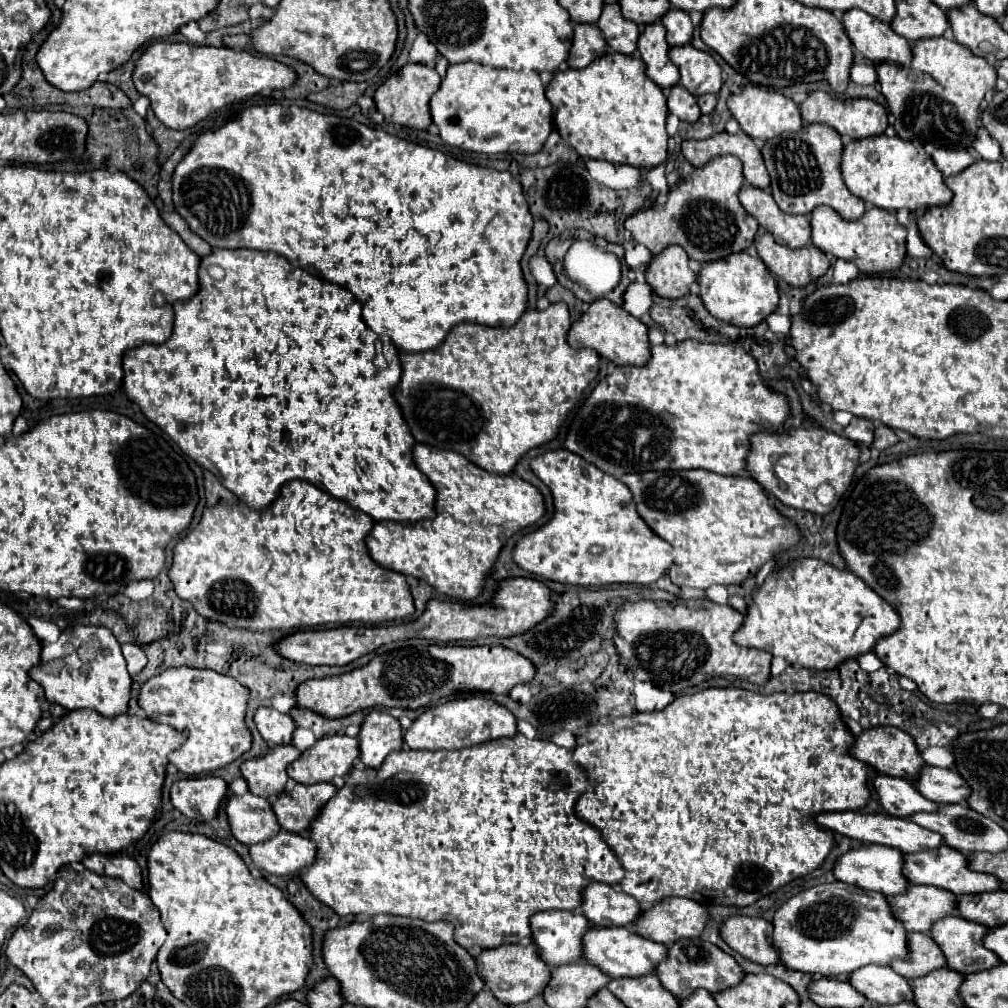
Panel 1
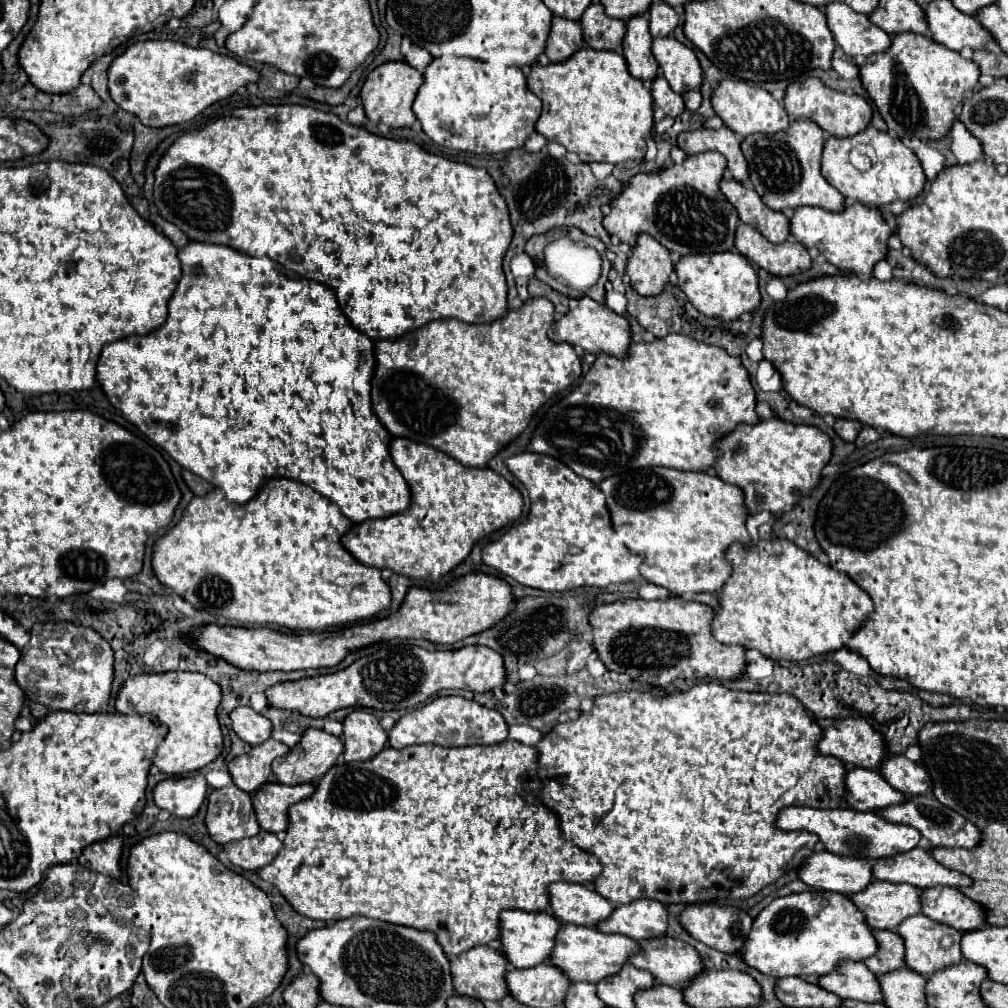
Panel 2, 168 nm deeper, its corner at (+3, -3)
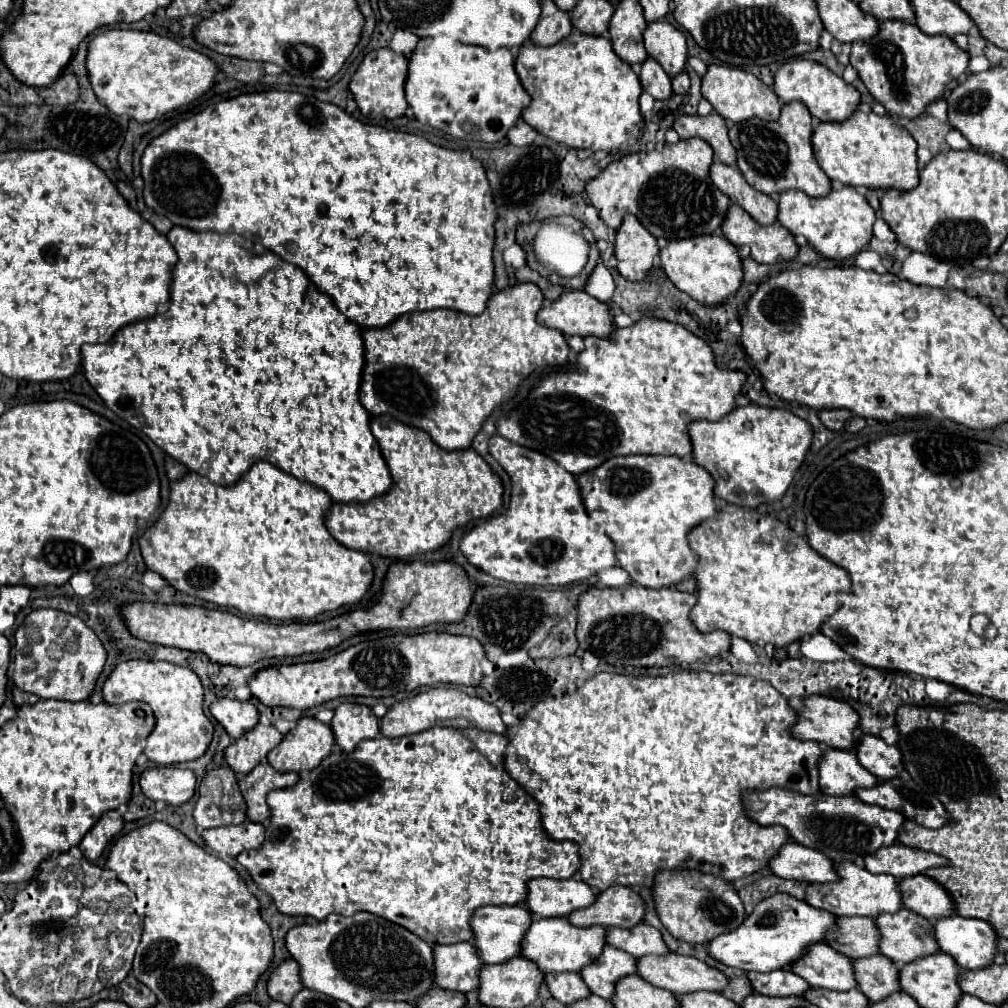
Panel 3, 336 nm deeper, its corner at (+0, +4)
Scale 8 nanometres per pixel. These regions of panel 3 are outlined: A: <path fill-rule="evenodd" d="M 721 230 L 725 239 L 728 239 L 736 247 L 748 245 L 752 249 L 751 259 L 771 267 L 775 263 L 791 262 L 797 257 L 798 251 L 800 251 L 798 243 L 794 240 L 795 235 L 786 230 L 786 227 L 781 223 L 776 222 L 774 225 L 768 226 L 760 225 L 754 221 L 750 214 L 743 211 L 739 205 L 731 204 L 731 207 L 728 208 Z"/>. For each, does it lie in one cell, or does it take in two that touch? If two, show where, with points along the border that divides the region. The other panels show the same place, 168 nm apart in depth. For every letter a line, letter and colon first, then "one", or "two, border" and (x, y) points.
A: one

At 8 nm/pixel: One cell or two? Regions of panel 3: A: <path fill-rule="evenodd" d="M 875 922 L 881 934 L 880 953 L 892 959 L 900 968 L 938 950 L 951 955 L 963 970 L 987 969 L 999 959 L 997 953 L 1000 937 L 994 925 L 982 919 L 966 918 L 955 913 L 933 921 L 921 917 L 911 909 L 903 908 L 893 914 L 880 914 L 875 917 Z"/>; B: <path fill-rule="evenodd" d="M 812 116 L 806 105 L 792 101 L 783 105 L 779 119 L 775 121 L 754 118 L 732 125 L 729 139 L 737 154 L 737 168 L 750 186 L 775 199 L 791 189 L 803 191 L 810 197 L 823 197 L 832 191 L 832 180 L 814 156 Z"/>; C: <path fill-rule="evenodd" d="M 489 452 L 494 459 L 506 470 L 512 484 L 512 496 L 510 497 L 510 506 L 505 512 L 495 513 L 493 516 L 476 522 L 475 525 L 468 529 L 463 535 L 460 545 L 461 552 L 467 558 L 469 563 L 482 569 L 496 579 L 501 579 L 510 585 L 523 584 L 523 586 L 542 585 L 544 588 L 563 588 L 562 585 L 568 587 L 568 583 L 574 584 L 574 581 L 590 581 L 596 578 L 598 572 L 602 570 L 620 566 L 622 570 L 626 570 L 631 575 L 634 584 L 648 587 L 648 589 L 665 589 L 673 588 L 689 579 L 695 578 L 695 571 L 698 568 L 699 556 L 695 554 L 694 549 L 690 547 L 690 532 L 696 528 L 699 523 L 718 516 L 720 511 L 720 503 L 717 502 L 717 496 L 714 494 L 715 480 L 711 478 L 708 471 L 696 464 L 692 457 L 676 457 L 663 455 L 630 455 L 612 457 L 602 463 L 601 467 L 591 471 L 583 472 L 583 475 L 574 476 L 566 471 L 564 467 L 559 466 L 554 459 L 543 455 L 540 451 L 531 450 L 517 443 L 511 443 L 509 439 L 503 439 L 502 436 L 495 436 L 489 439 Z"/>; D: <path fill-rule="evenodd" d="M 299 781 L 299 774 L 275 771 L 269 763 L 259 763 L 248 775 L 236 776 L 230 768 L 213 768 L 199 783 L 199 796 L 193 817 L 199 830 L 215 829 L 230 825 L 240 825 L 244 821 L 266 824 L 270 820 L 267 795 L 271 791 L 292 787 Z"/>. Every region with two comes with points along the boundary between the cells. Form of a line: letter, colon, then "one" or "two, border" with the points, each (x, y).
A: two, border (934, 921), (933, 936), (939, 949)
B: one
C: two, border (577, 476), (582, 505), (586, 513), (606, 533), (614, 545), (614, 553), (619, 565)
D: two, border (238, 777), (236, 779), (239, 791), (245, 801), (247, 819)

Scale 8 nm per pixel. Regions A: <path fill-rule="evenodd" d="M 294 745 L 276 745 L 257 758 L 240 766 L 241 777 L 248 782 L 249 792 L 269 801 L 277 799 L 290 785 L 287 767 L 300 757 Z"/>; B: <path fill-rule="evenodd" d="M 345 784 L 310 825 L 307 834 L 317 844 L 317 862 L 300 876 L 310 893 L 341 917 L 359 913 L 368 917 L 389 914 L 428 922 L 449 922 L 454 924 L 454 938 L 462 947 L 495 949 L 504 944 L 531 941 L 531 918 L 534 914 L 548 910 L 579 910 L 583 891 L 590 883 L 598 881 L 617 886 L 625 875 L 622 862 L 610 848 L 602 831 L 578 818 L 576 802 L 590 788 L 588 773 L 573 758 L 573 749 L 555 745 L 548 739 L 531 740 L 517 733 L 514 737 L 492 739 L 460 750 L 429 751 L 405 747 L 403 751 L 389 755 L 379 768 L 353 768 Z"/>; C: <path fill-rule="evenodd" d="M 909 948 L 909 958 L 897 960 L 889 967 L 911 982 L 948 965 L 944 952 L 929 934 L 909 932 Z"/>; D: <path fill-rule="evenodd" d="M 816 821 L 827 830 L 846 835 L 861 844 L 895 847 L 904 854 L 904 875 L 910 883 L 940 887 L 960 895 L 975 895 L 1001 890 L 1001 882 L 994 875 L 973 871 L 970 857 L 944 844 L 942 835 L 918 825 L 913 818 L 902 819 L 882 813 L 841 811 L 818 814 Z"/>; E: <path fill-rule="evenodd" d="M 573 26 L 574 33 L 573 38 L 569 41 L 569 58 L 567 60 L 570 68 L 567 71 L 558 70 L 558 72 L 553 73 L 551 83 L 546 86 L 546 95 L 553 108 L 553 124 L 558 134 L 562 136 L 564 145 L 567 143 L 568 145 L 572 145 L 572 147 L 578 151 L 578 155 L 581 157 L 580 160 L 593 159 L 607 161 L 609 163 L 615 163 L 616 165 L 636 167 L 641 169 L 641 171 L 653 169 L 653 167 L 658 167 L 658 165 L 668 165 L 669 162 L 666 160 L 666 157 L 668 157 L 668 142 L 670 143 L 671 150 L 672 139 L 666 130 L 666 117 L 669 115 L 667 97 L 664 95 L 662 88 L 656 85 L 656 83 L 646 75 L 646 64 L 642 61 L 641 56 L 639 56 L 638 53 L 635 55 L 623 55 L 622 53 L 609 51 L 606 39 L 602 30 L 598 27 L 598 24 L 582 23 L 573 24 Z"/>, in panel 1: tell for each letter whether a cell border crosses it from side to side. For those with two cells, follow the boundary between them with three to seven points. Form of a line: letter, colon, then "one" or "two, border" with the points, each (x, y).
A: one
B: one
C: one
D: two, border (945, 844), (932, 850), (921, 850), (904, 854)
E: two, border (608, 51), (599, 55), (584, 68), (570, 68)

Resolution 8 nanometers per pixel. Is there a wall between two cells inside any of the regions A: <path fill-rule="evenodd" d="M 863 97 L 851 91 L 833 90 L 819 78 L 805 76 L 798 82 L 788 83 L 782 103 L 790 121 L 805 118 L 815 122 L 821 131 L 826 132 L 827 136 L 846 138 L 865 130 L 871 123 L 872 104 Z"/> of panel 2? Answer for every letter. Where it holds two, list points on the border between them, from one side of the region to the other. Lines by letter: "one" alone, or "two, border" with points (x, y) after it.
A: one

